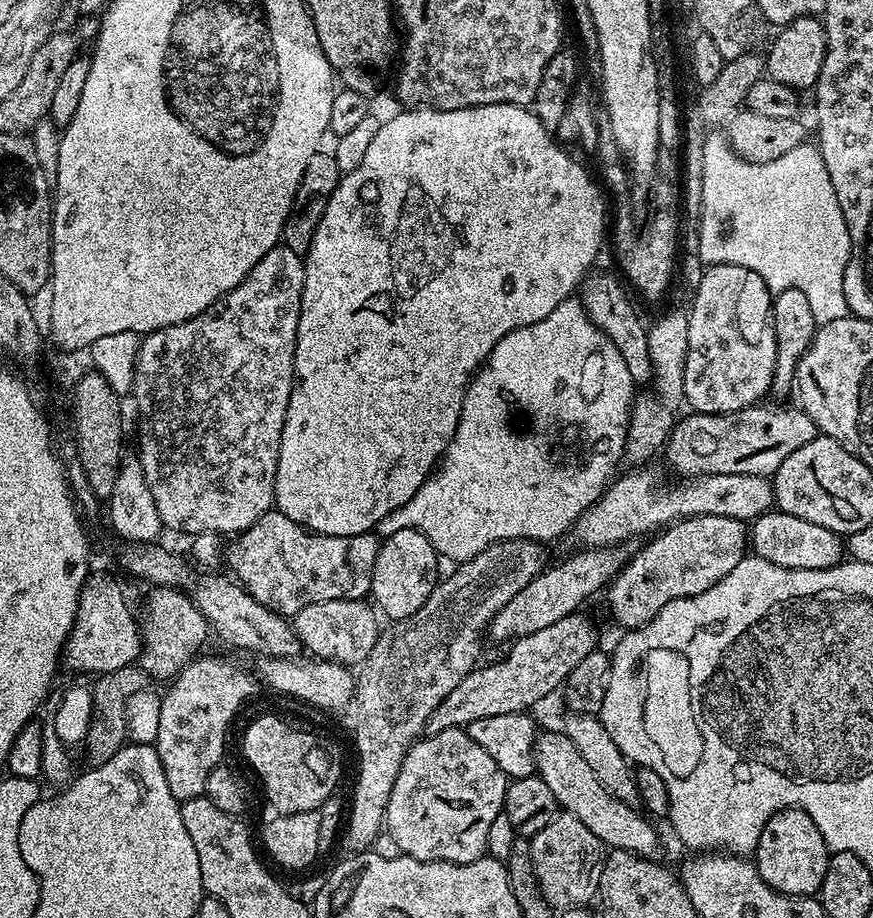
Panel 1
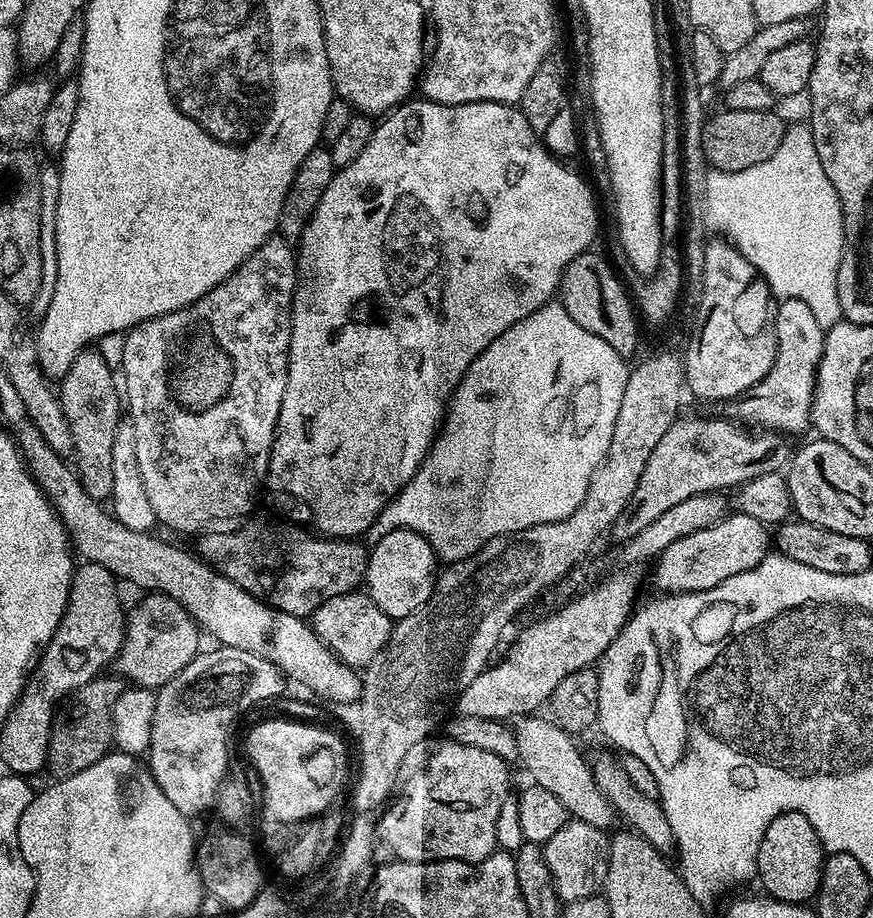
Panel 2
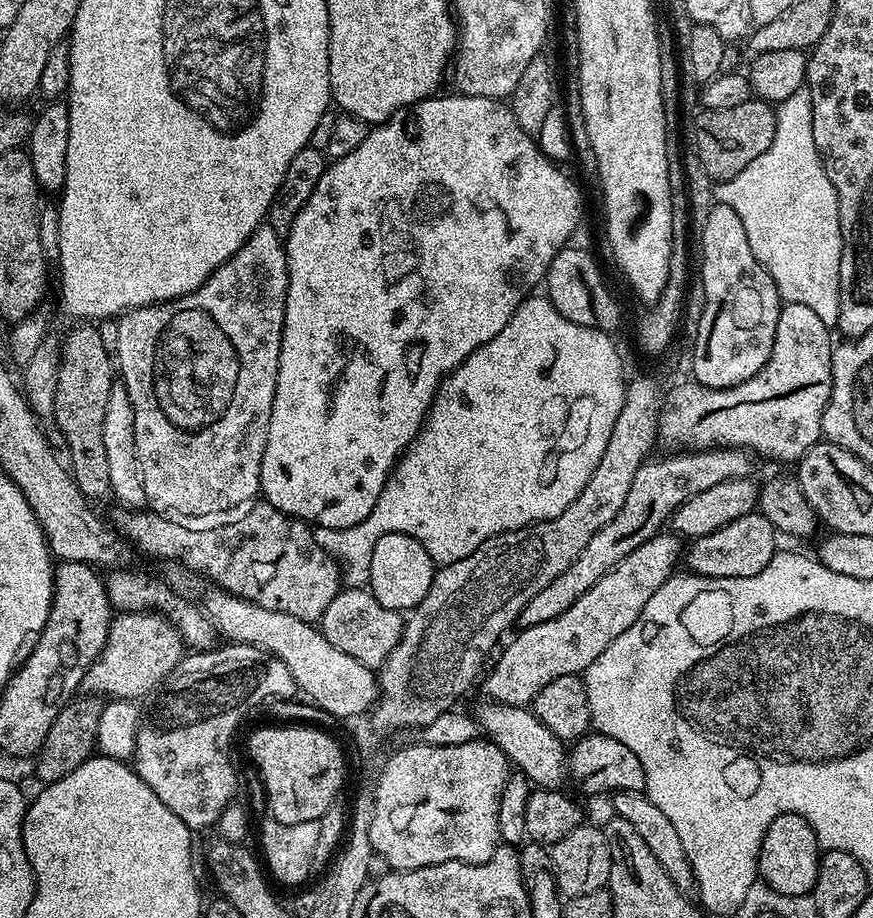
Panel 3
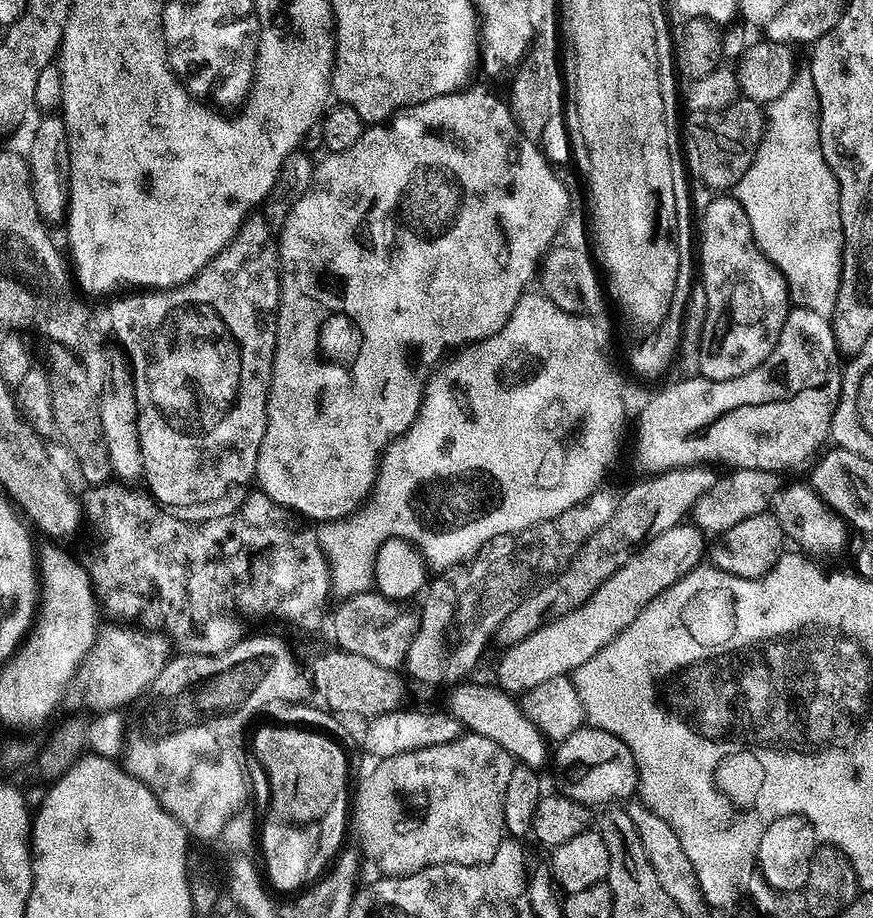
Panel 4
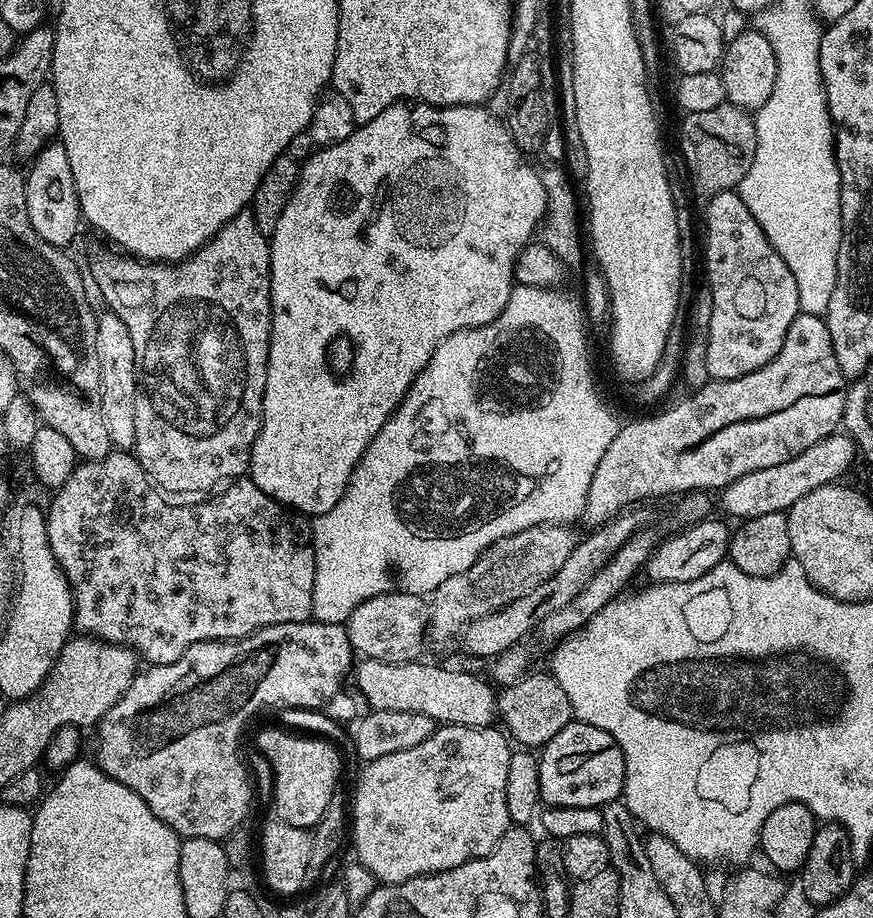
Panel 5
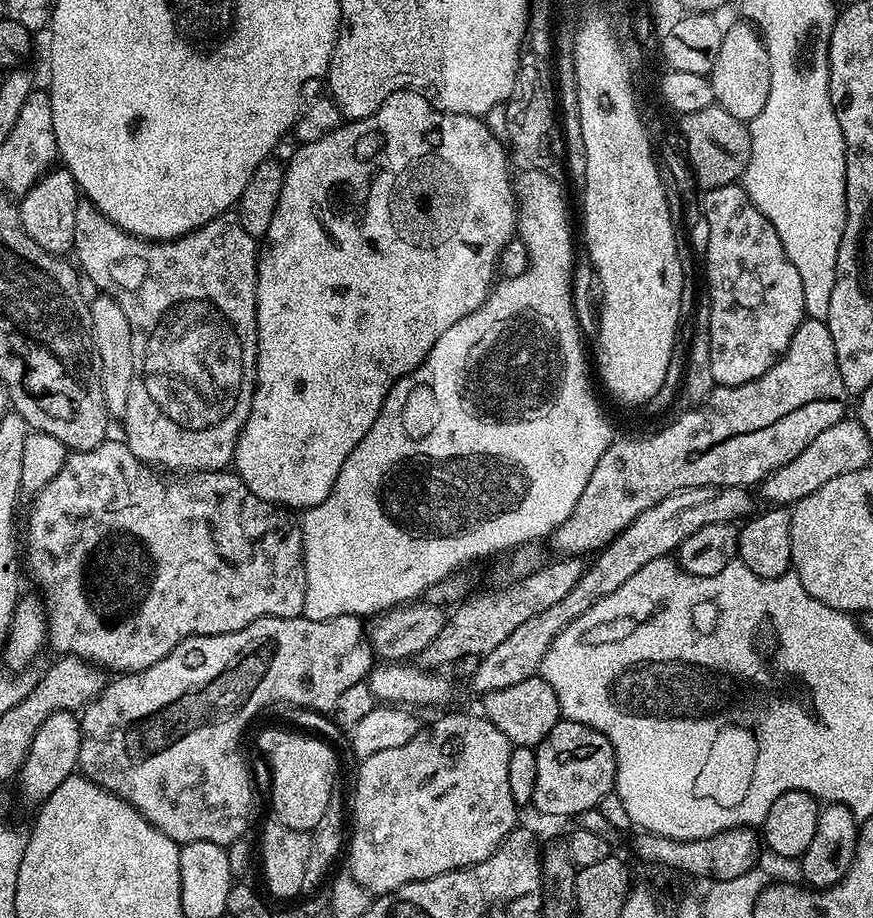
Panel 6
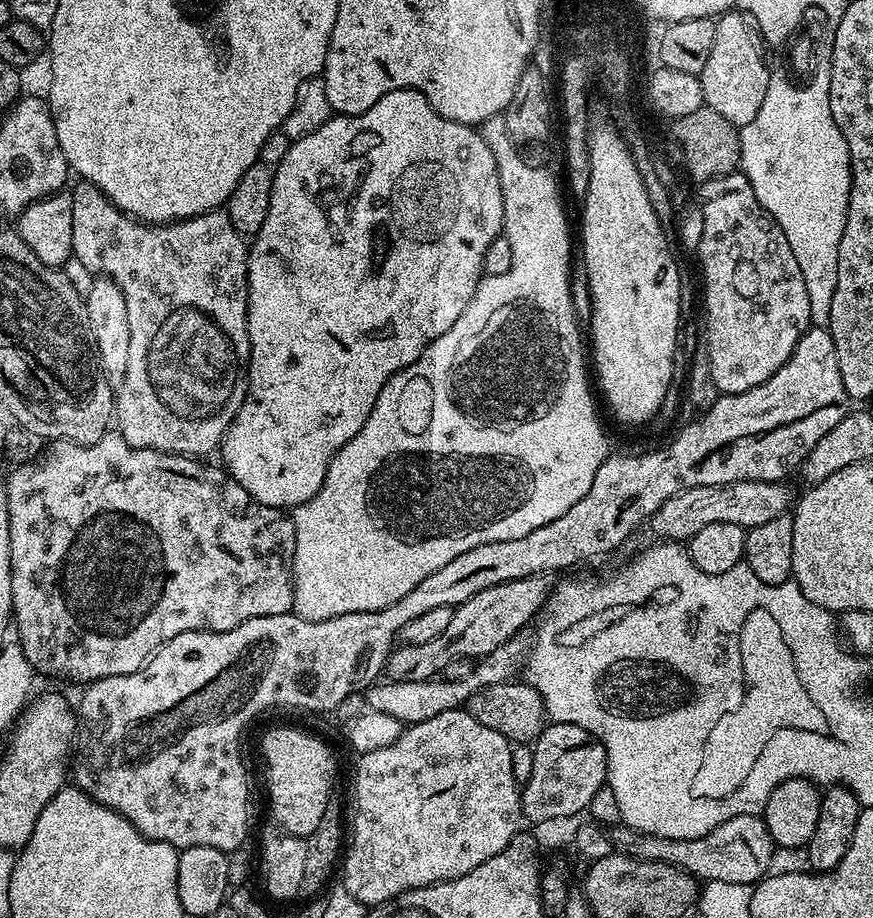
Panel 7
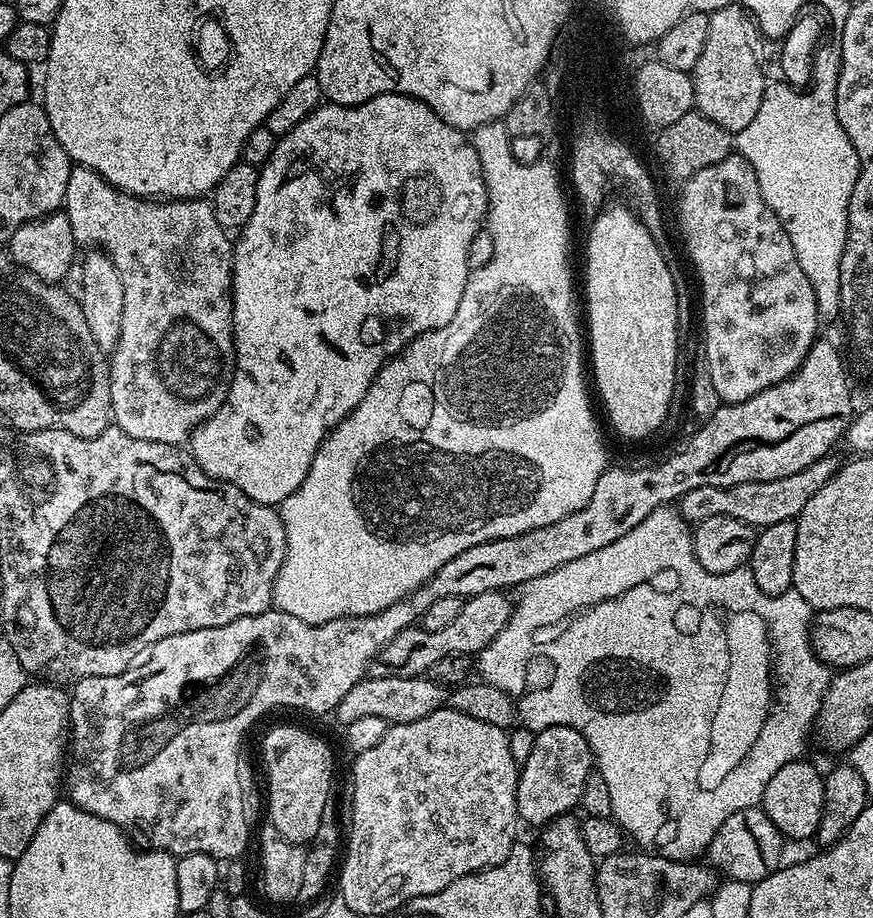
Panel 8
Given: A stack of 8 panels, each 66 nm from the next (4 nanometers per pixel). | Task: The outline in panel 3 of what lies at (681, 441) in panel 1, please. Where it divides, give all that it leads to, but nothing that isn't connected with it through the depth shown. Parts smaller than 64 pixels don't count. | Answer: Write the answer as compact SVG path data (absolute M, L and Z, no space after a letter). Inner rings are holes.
M710 448L707 450L688 450L683 454L668 454L665 460L649 459L634 474L634 482L630 482L630 494L626 494L626 502L622 502L622 510L586 542L586 550L574 558L574 562L546 590L538 590L534 598L523 610L520 611L519 623L525 628L538 626L538 622L550 622L550 618L558 618L578 602L592 586L597 584L602 577L610 574L626 554L630 554L638 546L642 546L647 540L657 535L660 528L669 523L670 517L677 508L681 508L694 494L707 490L710 486L716 486L728 479L747 477L747 455L736 450L722 448Z

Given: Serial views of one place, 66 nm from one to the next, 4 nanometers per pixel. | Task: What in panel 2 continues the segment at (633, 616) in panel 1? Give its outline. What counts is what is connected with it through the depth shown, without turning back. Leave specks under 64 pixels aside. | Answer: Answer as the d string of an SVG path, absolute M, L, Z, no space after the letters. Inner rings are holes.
M733 511L716 524L670 542L670 546L655 557L652 584L660 594L710 590L726 582L726 578L734 578L734 574L758 567L769 552L770 532L766 525L758 522L758 518L750 518L750 514Z

